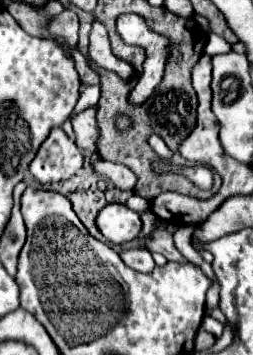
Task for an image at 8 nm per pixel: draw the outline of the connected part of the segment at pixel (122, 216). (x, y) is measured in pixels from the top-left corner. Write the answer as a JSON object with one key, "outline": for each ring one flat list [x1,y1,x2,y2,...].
{"outline":[[120,203,106,205,96,217,96,225,112,243,128,243,136,239,142,231,140,213,130,211,126,205]]}

